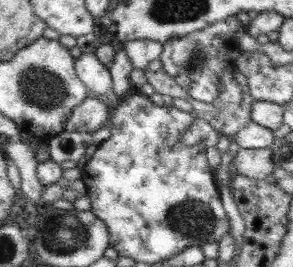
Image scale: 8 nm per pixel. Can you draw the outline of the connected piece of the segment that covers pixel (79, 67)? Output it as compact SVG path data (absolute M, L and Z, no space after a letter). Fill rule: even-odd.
M82 53L74 68L76 76L92 94L104 95L113 91L110 70L95 57L95 53Z

